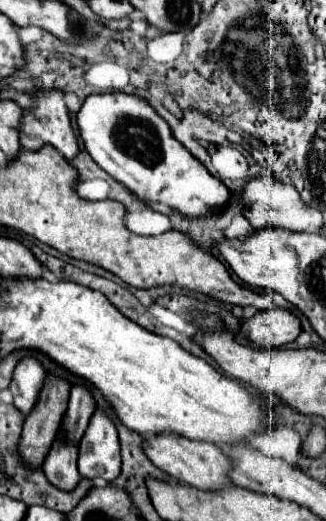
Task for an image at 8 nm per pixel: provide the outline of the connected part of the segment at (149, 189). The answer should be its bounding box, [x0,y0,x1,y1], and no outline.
[78,94,230,218]

